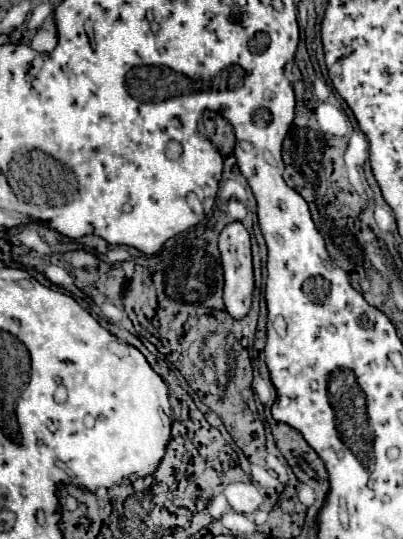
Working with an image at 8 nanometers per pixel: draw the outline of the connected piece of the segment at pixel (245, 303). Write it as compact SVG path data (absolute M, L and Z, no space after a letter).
M230 222L220 232L220 258L224 268L224 304L234 318L244 318L252 304L254 274L250 234L240 222Z

